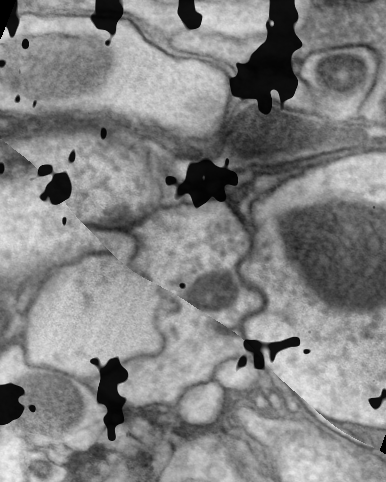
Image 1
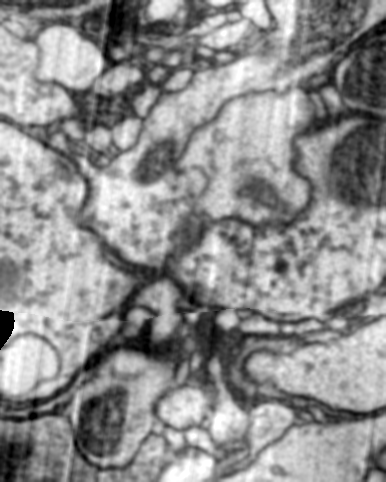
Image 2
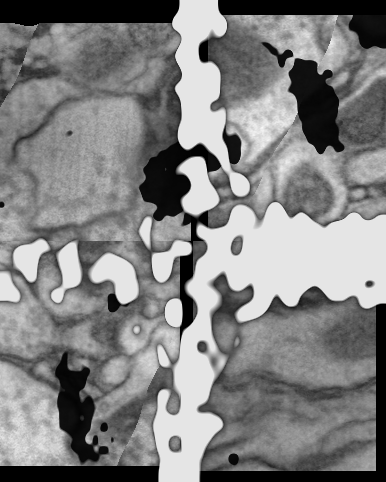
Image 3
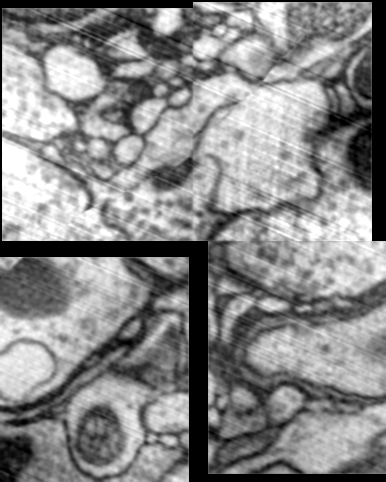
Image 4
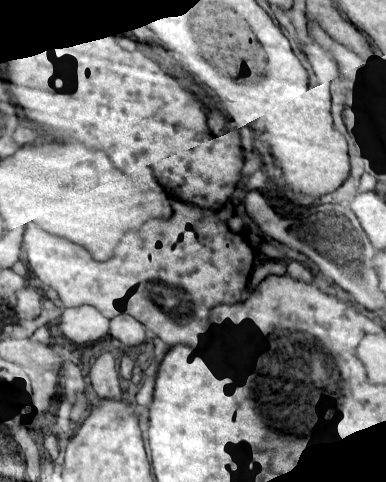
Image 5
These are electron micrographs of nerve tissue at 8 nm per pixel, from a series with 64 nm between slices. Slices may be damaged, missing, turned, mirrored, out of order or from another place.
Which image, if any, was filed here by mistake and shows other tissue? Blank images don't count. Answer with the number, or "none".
none

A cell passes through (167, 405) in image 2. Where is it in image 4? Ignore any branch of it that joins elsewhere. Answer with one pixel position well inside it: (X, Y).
(172, 413)

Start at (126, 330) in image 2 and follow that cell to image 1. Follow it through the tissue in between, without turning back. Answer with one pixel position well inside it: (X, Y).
(263, 182)

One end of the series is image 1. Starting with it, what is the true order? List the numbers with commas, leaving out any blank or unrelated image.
1, 5, 3, 4, 2

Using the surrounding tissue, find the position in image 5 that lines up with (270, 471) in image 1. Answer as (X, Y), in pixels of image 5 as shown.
(77, 423)

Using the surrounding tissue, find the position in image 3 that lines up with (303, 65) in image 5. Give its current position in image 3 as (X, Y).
(318, 392)

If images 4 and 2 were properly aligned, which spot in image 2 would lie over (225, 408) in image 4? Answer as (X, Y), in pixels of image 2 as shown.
(211, 425)

